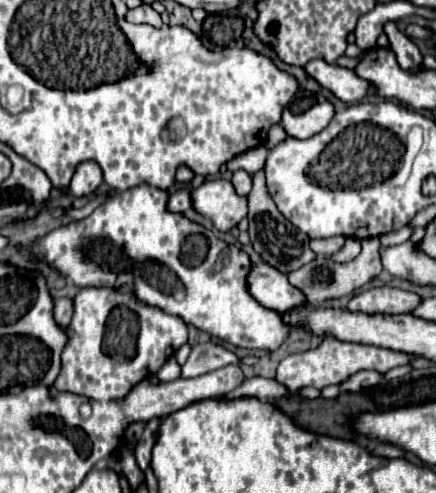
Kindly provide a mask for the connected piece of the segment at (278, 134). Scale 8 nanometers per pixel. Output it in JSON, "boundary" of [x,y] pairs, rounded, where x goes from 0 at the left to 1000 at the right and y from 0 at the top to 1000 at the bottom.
{"boundary":[[[635,254],[635,258],[622,258],[622,266],[617,266],[617,282],[612,282],[612,290],[608,290],[608,298],[622,306],[622,302],[631,302],[644,286],[654,286],[658,282],[658,270],[654,270],[654,262],[644,258],[644,254]]]}

